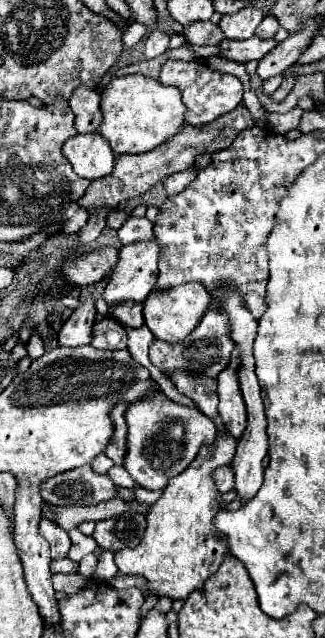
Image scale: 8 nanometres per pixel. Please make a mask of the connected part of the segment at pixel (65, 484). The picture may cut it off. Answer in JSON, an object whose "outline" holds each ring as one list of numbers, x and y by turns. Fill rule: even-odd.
{"outline":[[90,466,74,468,66,474,48,478,40,486,42,500,52,506,74,506,74,504,98,504,116,496,116,486,108,476,94,474]]}

